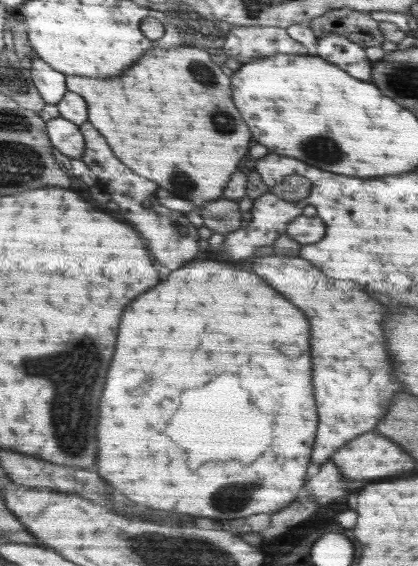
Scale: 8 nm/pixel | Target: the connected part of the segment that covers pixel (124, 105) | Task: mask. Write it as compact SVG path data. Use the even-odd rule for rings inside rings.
M193 45L169 49L153 47L119 79L66 76L66 86L86 101L88 122L103 133L121 163L137 175L169 189L169 193L197 203L194 205L197 211L222 197L237 163L249 151L251 131L231 99L234 90L229 85L229 77L221 73L221 67L215 65L205 48Z

